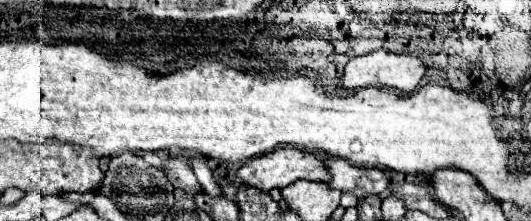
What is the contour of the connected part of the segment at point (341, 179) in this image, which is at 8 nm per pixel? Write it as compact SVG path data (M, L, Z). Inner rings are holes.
M329 159L327 165L331 173L331 181L327 185L331 189L353 193L359 199L379 195L387 189L387 175L377 167L357 167L345 159Z

